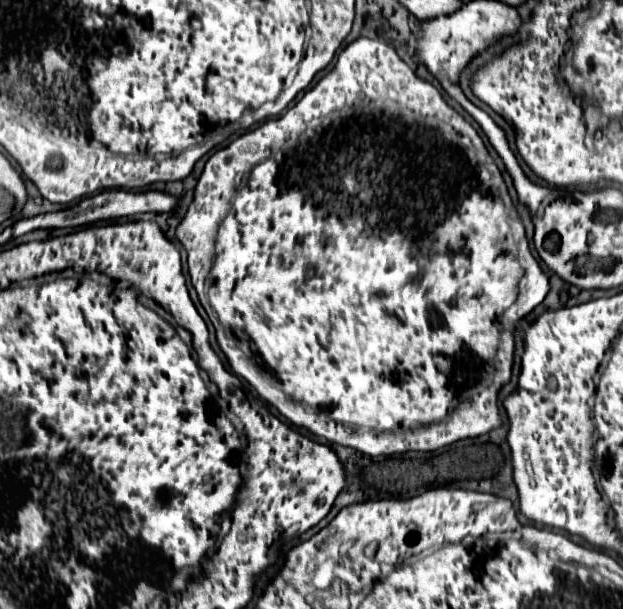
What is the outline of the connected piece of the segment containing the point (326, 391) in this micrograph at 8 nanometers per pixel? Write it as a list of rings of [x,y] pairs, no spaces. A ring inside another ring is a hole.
[[[356,38],[356,40],[354,40],[354,42],[350,42],[350,44],[348,44],[348,46],[346,46],[346,48],[344,48],[344,50],[342,50],[342,52],[340,52],[340,56],[338,56],[338,62],[336,62],[336,66],[334,66],[334,68],[332,68],[332,72],[328,72],[328,74],[326,74],[326,76],[324,76],[324,78],[322,78],[322,80],[320,80],[320,82],[318,82],[318,84],[316,84],[316,86],[314,86],[314,88],[312,88],[312,90],[310,90],[310,92],[306,92],[306,94],[304,94],[304,96],[302,96],[302,100],[298,100],[298,102],[296,102],[296,104],[294,104],[294,106],[292,106],[292,108],[290,108],[290,110],[288,110],[288,112],[286,112],[286,114],[284,114],[284,116],[280,116],[280,118],[272,118],[272,120],[268,120],[268,122],[264,122],[264,124],[262,124],[262,126],[258,126],[258,128],[254,128],[254,130],[248,130],[248,132],[244,132],[244,134],[242,134],[242,136],[238,136],[238,138],[236,138],[236,140],[234,140],[234,142],[232,142],[232,144],[228,144],[228,146],[226,146],[226,148],[220,148],[220,150],[216,150],[216,152],[214,152],[214,154],[212,154],[212,156],[210,156],[210,160],[208,160],[208,162],[206,162],[206,166],[204,166],[204,172],[202,172],[202,176],[200,176],[200,180],[198,180],[198,186],[196,186],[196,194],[194,194],[194,202],[192,202],[192,204],[190,204],[190,208],[188,208],[188,212],[186,212],[186,216],[184,216],[184,220],[182,220],[182,222],[180,222],[180,226],[178,226],[178,230],[176,230],[176,236],[178,236],[178,238],[180,238],[180,242],[182,242],[182,244],[184,244],[184,248],[186,248],[186,252],[188,252],[188,272],[190,272],[190,278],[192,278],[192,284],[194,284],[194,288],[196,288],[196,292],[197,292],[197,295],[198,295],[198,298],[199,298],[199,300],[200,300],[200,302],[201,302],[201,304],[202,304],[202,306],[203,306],[203,307],[204,307],[204,309],[205,309],[205,311],[206,311],[206,312],[207,312],[207,314],[208,314],[208,316],[209,316],[209,318],[210,318],[210,320],[211,320],[211,322],[212,322],[212,324],[213,324],[213,326],[214,326],[214,328],[215,328],[215,333],[216,333],[216,339],[217,339],[217,342],[218,342],[218,345],[219,345],[219,347],[220,347],[220,349],[221,349],[221,350],[222,350],[222,352],[224,352],[224,354],[226,354],[226,358],[228,358],[228,362],[230,362],[230,367],[231,367],[231,370],[234,370],[234,372],[236,372],[236,374],[238,374],[238,376],[242,376],[242,378],[244,378],[244,380],[248,380],[248,382],[250,382],[250,384],[252,384],[252,386],[254,386],[254,388],[256,388],[256,390],[258,390],[258,394],[260,394],[260,396],[262,396],[262,398],[264,398],[264,400],[268,400],[268,402],[270,402],[270,404],[272,404],[272,406],[276,406],[276,408],[278,408],[278,412],[280,412],[280,414],[282,414],[282,416],[286,416],[286,418],[288,418],[288,420],[290,420],[290,422],[292,422],[292,424],[294,424],[294,426],[298,426],[298,428],[306,428],[306,430],[310,430],[310,432],[312,432],[312,434],[316,434],[316,436],[320,436],[320,438],[326,438],[326,440],[330,440],[330,442],[336,442],[336,444],[342,444],[342,446],[350,446],[350,448],[354,448],[354,450],[358,450],[358,452],[366,452],[366,454],[370,454],[370,456],[390,456],[390,454],[402,454],[402,452],[410,452],[410,450],[416,450],[416,452],[432,452],[432,450],[438,450],[438,448],[442,448],[442,446],[448,446],[448,444],[452,444],[452,442],[456,442],[456,440],[462,440],[462,438],[476,438],[476,436],[480,436],[480,434],[486,434],[486,432],[490,432],[490,430],[492,430],[492,428],[496,428],[496,426],[500,426],[500,416],[498,416],[498,406],[496,406],[496,396],[498,396],[498,390],[500,390],[500,388],[502,388],[502,386],[504,386],[504,384],[506,384],[506,382],[508,382],[508,380],[510,380],[510,374],[512,374],[512,356],[514,356],[514,336],[512,336],[512,334],[514,334],[514,328],[516,328],[516,322],[518,322],[518,320],[520,320],[520,318],[522,318],[522,316],[526,316],[526,314],[528,314],[528,312],[530,312],[530,310],[532,310],[532,308],[534,308],[534,304],[540,304],[540,302],[542,302],[542,300],[544,300],[544,296],[546,296],[546,294],[548,294],[548,278],[546,278],[546,274],[544,274],[544,272],[542,272],[542,268],[540,268],[540,266],[538,266],[538,262],[536,262],[536,260],[534,260],[534,258],[532,258],[532,254],[531,254],[531,252],[530,252],[530,249],[529,249],[529,243],[528,243],[528,240],[527,240],[527,238],[526,238],[526,235],[525,235],[525,228],[524,228],[524,225],[523,225],[523,223],[522,223],[522,221],[521,221],[521,219],[520,219],[520,217],[519,217],[519,216],[518,216],[518,214],[517,214],[517,212],[516,212],[516,209],[515,209],[515,205],[514,205],[514,202],[513,202],[513,201],[512,201],[512,199],[511,199],[511,197],[510,197],[510,195],[509,195],[509,193],[508,193],[508,190],[507,190],[507,187],[506,187],[506,185],[505,185],[505,183],[504,183],[504,180],[503,180],[503,178],[502,178],[502,174],[501,174],[501,172],[500,172],[500,170],[498,170],[498,168],[497,168],[497,165],[496,165],[496,164],[494,164],[494,160],[492,160],[492,158],[490,158],[490,154],[488,154],[488,150],[486,150],[486,146],[484,146],[484,142],[483,142],[483,140],[482,140],[482,138],[481,138],[481,136],[480,136],[480,135],[479,135],[479,134],[478,134],[478,132],[476,132],[476,130],[475,130],[475,129],[474,129],[474,128],[473,128],[473,127],[472,127],[472,126],[470,126],[470,124],[468,124],[468,122],[467,122],[467,121],[466,121],[466,120],[465,120],[465,119],[464,119],[464,118],[462,118],[462,116],[460,116],[460,114],[458,114],[458,112],[456,112],[456,110],[452,110],[452,108],[450,108],[450,106],[448,106],[448,104],[446,104],[446,102],[444,102],[444,100],[442,100],[442,96],[440,96],[440,92],[438,92],[438,90],[436,90],[436,88],[434,88],[434,86],[432,86],[432,84],[430,84],[430,82],[426,82],[426,80],[422,80],[422,78],[418,78],[418,76],[416,76],[416,74],[414,74],[414,72],[412,72],[412,70],[410,70],[410,68],[408,68],[408,64],[404,64],[404,62],[402,62],[402,60],[400,60],[400,56],[398,56],[398,54],[396,54],[396,50],[394,50],[394,48],[392,48],[392,46],[390,46],[390,44],[386,44],[386,42],[380,42],[380,40],[372,40],[372,38]],[[394,100],[396,100],[396,102],[400,102],[400,106],[398,106],[398,108],[400,108],[400,112],[396,112],[396,106],[394,106]],[[302,130],[304,130],[304,134],[306,134],[306,136],[304,136],[304,138],[302,138],[302,140],[300,140],[300,142],[298,142],[298,140],[290,140],[290,138],[288,138],[288,140],[286,140],[286,136],[290,136],[290,134],[292,134],[292,132],[302,132]],[[462,152],[464,152],[464,157],[465,157],[465,158],[463,158],[463,159],[465,159],[465,160],[464,160],[464,166],[466,166],[466,162],[467,162],[467,163],[468,163],[468,165],[469,165],[469,166],[470,166],[470,169],[471,169],[471,171],[477,171],[477,172],[476,172],[476,173],[475,173],[475,174],[472,174],[472,175],[471,175],[471,176],[472,176],[472,180],[471,180],[471,181],[470,181],[470,182],[471,182],[471,184],[470,184],[470,186],[471,186],[471,187],[474,187],[474,188],[472,188],[472,190],[471,190],[471,192],[470,192],[470,193],[469,193],[469,194],[468,194],[468,196],[457,196],[457,194],[456,194],[456,192],[454,192],[454,191],[456,191],[456,190],[455,190],[455,189],[454,189],[454,188],[456,188],[456,186],[454,186],[454,185],[450,185],[450,186],[448,186],[448,187],[447,187],[447,190],[446,190],[446,193],[447,193],[447,194],[446,194],[446,195],[447,195],[447,196],[440,196],[440,192],[438,192],[438,184],[436,184],[436,180],[448,180],[448,179],[455,179],[455,176],[458,176],[458,172],[460,172],[460,170],[462,170],[462,161],[463,161],[463,160],[462,160],[462,156],[460,156],[460,154],[462,154]],[[258,160],[264,160],[264,162],[266,162],[266,160],[274,160],[274,166],[272,166],[272,164],[270,164],[270,166],[268,166],[268,168],[266,168],[266,172],[264,172],[264,168],[262,168],[262,164],[264,164],[264,162],[260,162],[260,164],[258,164]],[[481,187],[490,187],[490,188],[488,188],[488,191],[487,191],[487,192],[485,192],[485,193],[484,193],[484,194],[483,194],[483,191],[481,191]],[[206,272],[210,272],[210,288],[206,288]]]

